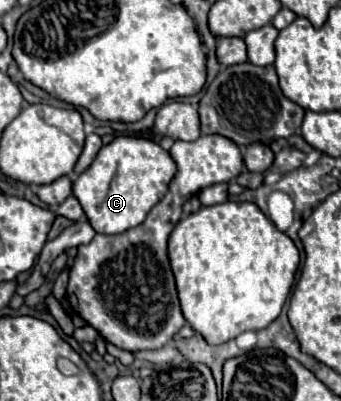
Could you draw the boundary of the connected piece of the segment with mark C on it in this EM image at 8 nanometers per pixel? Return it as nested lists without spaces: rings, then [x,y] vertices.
[[[121,135],[105,145],[91,167],[73,183],[73,195],[83,205],[97,233],[123,233],[143,223],[149,209],[167,193],[175,175],[175,161],[161,145],[137,135]]]

